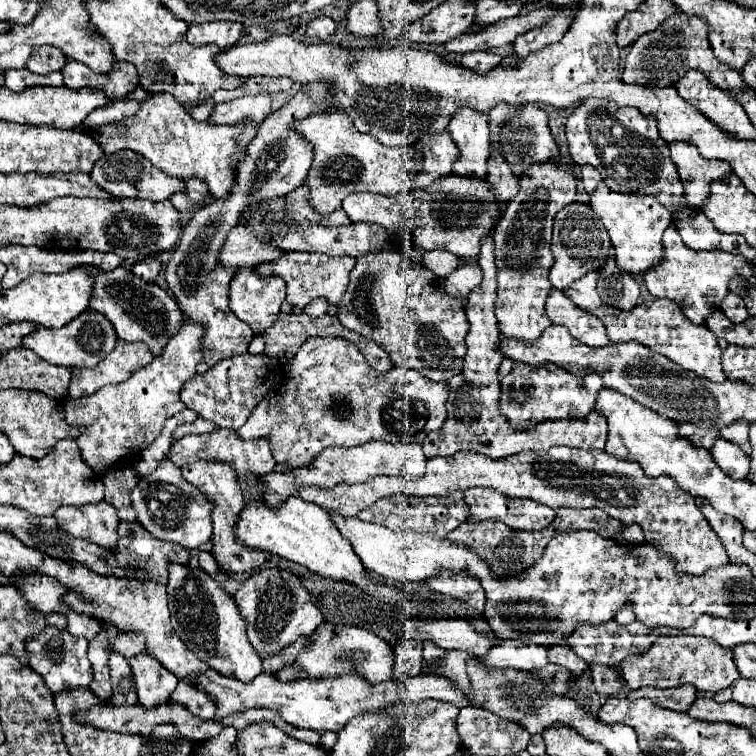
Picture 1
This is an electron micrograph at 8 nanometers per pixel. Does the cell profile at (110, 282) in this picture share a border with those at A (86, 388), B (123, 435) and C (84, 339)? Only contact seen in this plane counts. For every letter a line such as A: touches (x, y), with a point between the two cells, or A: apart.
A: touches (140, 341)
B: touches (170, 336)
C: touches (106, 319)

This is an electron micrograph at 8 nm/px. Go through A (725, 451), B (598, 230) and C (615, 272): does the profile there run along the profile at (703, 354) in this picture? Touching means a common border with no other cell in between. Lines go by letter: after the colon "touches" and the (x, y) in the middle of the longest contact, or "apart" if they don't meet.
A: apart
B: touches (579, 279)
C: touches (607, 303)

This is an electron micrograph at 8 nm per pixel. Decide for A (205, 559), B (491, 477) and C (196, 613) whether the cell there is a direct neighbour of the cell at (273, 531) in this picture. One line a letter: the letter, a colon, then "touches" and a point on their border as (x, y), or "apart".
A: apart
B: touches (312, 503)
C: apart

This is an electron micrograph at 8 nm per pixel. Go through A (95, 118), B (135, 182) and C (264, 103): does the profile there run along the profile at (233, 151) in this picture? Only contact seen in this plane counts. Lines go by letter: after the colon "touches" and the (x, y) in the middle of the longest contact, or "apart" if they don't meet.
A: touches (120, 120)
B: touches (149, 160)
C: touches (232, 126)

